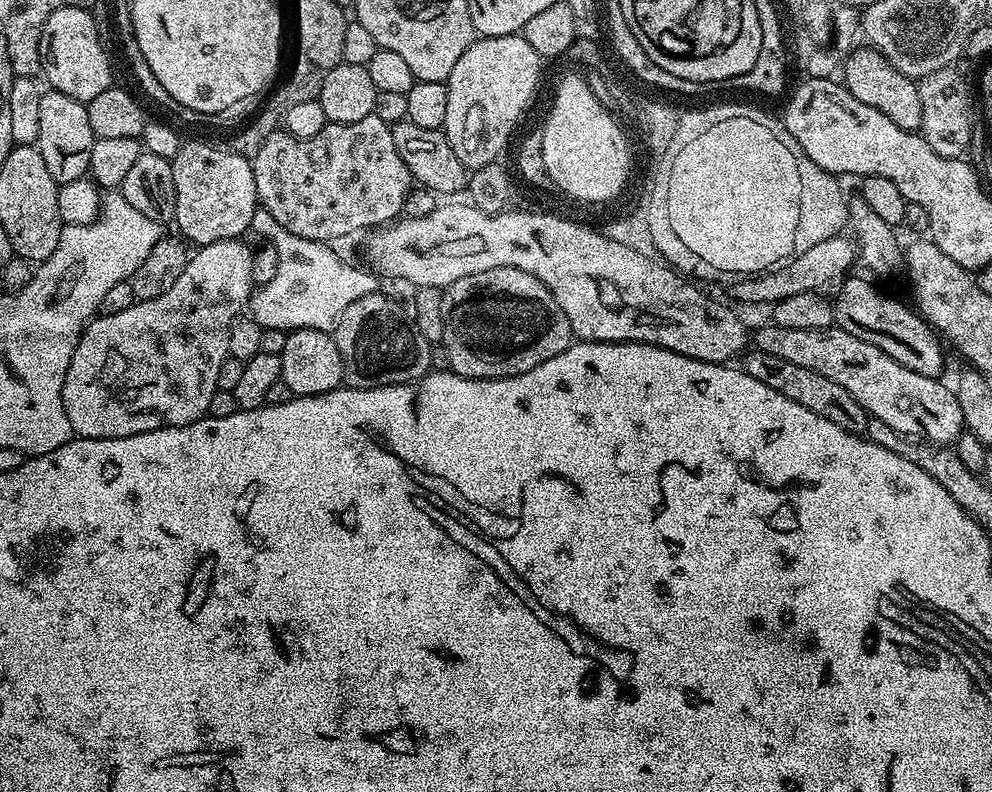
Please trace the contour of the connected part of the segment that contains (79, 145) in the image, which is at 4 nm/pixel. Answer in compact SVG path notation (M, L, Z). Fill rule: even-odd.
M55 90L43 93L35 143L46 162L46 170L50 170L50 178L54 178L56 185L69 184L88 176L90 150L96 139L96 135L90 130L88 109L81 101Z

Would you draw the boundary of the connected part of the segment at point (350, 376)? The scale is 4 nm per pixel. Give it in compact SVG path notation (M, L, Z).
M383 291L352 302L336 323L334 339L342 354L344 379L350 388L381 388L391 384L410 384L427 376L431 369L432 344L404 317L404 304Z

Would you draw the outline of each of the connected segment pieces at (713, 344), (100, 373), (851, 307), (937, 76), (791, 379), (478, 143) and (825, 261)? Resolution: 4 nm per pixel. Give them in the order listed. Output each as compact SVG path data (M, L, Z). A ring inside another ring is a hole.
M469 202L441 203L426 218L397 219L395 222L373 231L368 240L368 260L371 271L387 278L406 279L411 286L421 288L449 288L458 278L470 274L482 274L482 270L517 268L534 274L554 294L558 306L566 314L577 341L597 340L607 344L653 344L666 350L674 350L711 364L728 364L749 347L750 332L724 304L707 296L691 284L691 279L677 273L676 269L661 262L655 255L643 256L639 247L622 245L611 235L596 236L592 228L579 228L570 220L555 220L548 212L483 213Z
M243 239L223 240L213 244L197 247L191 253L188 265L178 274L178 282L166 290L166 294L158 294L158 298L137 300L130 306L130 310L121 310L118 314L109 316L97 315L89 320L88 327L80 335L78 346L70 358L70 370L66 370L66 382L62 382L62 406L66 406L66 418L70 418L70 426L77 437L85 440L113 440L126 438L134 434L142 434L150 430L158 430L165 426L186 426L195 420L203 420L208 415L210 398L218 391L218 369L228 357L228 335L232 329L232 321L237 319L247 309L252 299L254 283L252 280L253 249L244 245Z
M845 279L835 289L832 315L838 327L854 334L854 338L862 338L862 342L870 342L870 346L878 346L882 354L890 354L894 362L906 366L906 370L914 370L914 374L939 377L944 368L945 345L932 325L909 305L908 309L902 301L879 292L871 279L852 279Z
M955 67L934 70L918 82L918 98L922 98L922 126L919 131L924 141L940 156L951 160L963 157L972 144L972 131L976 128L976 108L972 105L972 88L968 80Z
M755 350L743 353L742 367L746 374L750 374L750 378L758 378L758 382L770 386L770 390L778 390L778 394L790 398L790 402L798 402L798 406L806 406L806 410L814 410L814 414L830 418L834 426L842 426L842 430L855 436L864 436L867 433L870 419L867 410L856 401L854 394L850 394L850 390L838 386L834 378L826 378L826 374L806 370L806 366L794 366L791 362L776 357L775 354Z
M520 34L477 38L458 58L446 81L446 122L442 131L465 170L501 159L512 131L519 126L540 84L540 64L541 56Z
M847 235L831 236L826 242L818 242L818 246L810 246L802 254L792 260L786 260L779 266L763 274L751 278L737 279L732 288L732 296L740 304L765 304L771 306L782 302L782 298L791 298L793 294L820 292L827 284L835 285L849 275L848 272L858 260L858 249Z

